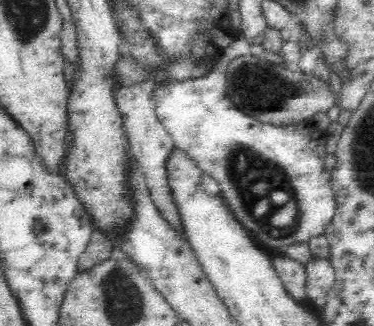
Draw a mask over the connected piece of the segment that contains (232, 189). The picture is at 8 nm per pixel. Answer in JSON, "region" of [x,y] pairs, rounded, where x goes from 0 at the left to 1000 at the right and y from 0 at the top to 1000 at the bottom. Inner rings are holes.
{"region":[[[623,98],[615,141],[599,144],[596,163],[586,172],[578,202],[559,227],[537,239],[473,248],[473,255],[463,255],[452,261],[452,267],[436,267],[436,273],[425,273],[420,285],[406,285],[406,313],[414,316],[414,337],[420,337],[425,368],[436,374],[441,393],[447,393],[457,417],[463,417],[471,454],[495,466],[500,479],[511,482],[511,488],[524,497],[524,506],[535,512],[540,525],[548,525],[583,555],[588,586],[580,598],[615,641],[615,650],[626,653],[631,675],[652,699],[660,696],[666,715],[687,721],[709,752],[746,764],[773,752],[821,748],[834,727],[848,727],[869,715],[869,706],[880,696],[880,684],[885,684],[888,666],[898,650],[901,620],[896,617],[890,586],[885,586],[890,574],[885,574],[885,555],[880,555],[880,549],[885,549],[885,543],[880,543],[882,525],[880,518],[869,518],[869,408],[858,414],[858,402],[842,396],[848,387],[832,371],[834,362],[821,362],[821,371],[799,371],[799,377],[783,374],[773,383],[741,383],[741,390],[735,390],[735,383],[719,383],[719,374],[693,371],[671,359],[671,353],[658,350],[628,325],[604,270],[607,196],[626,175],[666,166],[671,138],[674,120],[666,117],[666,110],[655,110],[655,98]],[[749,564],[762,567],[757,574],[762,589],[751,580],[738,580]]]}

